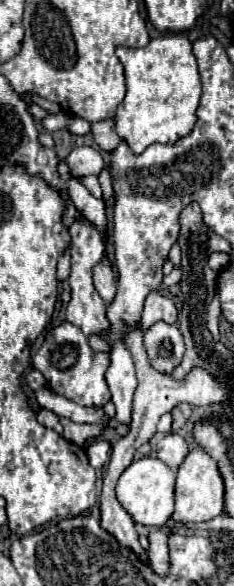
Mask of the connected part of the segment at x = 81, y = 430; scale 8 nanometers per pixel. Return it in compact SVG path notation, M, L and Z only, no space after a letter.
M59 418L59 422L65 428L63 430L65 438L71 440L73 444L77 444L77 446L81 446L91 436L93 438L101 438L101 434L107 428L107 424L77 424L77 422L69 420L69 418Z

